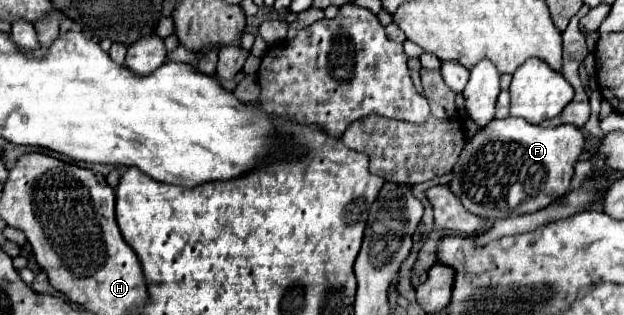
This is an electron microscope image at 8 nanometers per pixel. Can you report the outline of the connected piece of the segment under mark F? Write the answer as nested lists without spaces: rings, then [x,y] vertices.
[[[504,118],[492,120],[486,128],[478,130],[458,156],[452,168],[452,180],[448,184],[450,192],[460,198],[462,206],[486,220],[514,218],[524,214],[534,214],[548,208],[554,202],[554,194],[566,194],[570,188],[570,178],[574,176],[574,162],[578,162],[584,150],[584,134],[570,124],[560,124],[554,128],[542,128],[526,122],[524,118]]]

